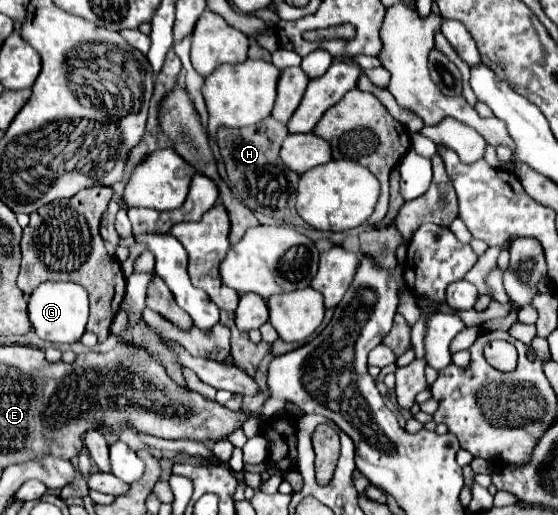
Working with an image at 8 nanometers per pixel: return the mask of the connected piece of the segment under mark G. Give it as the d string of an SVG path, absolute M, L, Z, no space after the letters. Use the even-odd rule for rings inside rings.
M41 283L29 297L29 319L37 335L51 343L75 343L85 333L89 317L87 291L79 283Z

